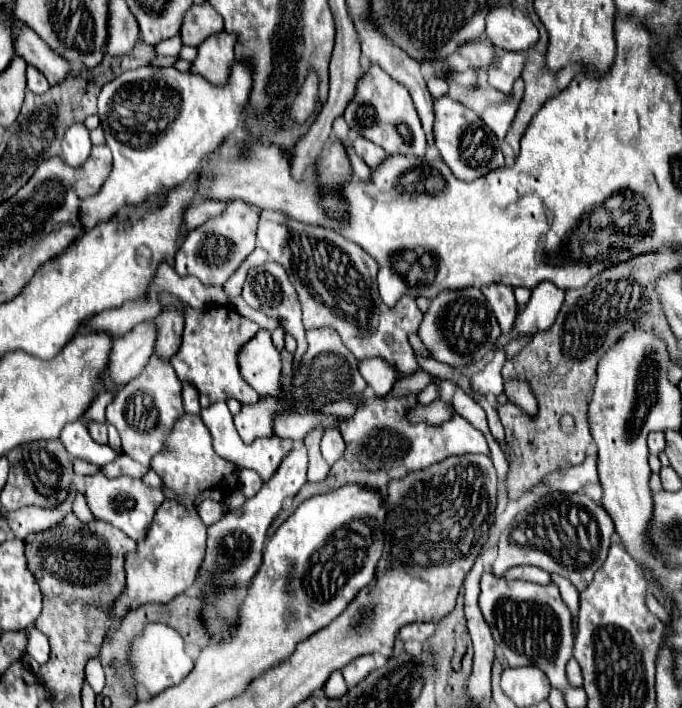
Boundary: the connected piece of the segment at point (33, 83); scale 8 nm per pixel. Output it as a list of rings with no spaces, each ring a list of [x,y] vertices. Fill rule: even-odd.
[[[27,66],[27,88],[35,94],[43,94],[50,85],[43,74],[39,74],[39,70],[35,70],[33,66]]]

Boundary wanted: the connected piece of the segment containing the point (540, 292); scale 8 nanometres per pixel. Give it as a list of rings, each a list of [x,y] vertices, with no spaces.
[[[541,282],[539,286],[535,286],[531,300],[527,302],[525,310],[521,310],[517,316],[513,332],[503,336],[497,342],[497,346],[505,346],[511,338],[521,334],[535,334],[537,330],[547,330],[555,322],[563,298],[565,298],[565,290],[555,286],[553,282]]]

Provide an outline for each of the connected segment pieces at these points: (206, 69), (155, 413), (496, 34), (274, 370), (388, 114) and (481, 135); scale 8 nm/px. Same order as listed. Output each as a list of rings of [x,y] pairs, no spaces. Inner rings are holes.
[[[217,32],[211,34],[201,46],[193,62],[191,72],[201,74],[213,84],[225,84],[229,76],[229,66],[233,60],[233,46],[237,42],[235,34]]]
[[[155,354],[143,368],[139,378],[133,378],[123,390],[117,392],[113,402],[107,406],[107,422],[113,424],[123,440],[123,452],[143,466],[149,466],[151,458],[163,452],[167,446],[167,434],[171,434],[177,418],[185,414],[181,398],[181,382],[169,362],[159,360]]]
[[[501,6],[487,14],[485,36],[501,50],[527,52],[537,44],[539,28],[525,12]]]
[[[261,328],[251,342],[241,348],[241,376],[257,390],[259,396],[281,396],[281,358],[271,346],[271,332]]]
[[[375,64],[359,78],[355,98],[347,104],[343,118],[351,130],[375,142],[387,154],[403,154],[403,156],[417,156],[417,158],[425,156],[427,138],[423,134],[419,116],[415,114],[411,94],[407,94],[407,88],[403,84],[391,80],[391,76]]]
[[[451,96],[437,98],[433,102],[433,108],[435,108],[435,134],[433,134],[435,146],[439,148],[443,162],[451,168],[455,178],[471,182],[495,168],[505,166],[499,140],[495,138],[495,134],[487,130],[487,126],[483,126],[483,120],[473,110],[467,110],[467,106],[453,100]]]

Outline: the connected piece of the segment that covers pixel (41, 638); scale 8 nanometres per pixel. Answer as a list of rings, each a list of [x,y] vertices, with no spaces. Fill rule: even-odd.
[[[29,626],[29,642],[25,652],[37,662],[37,664],[45,664],[49,658],[49,642],[47,636],[43,632],[39,632],[35,626]]]

